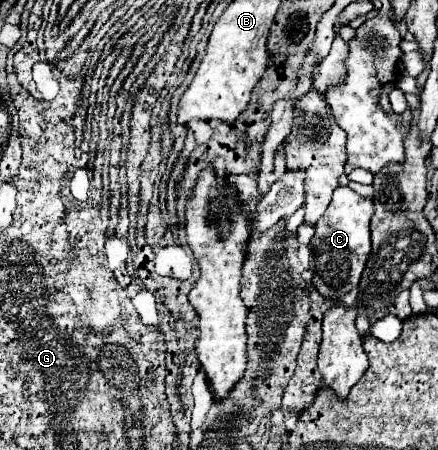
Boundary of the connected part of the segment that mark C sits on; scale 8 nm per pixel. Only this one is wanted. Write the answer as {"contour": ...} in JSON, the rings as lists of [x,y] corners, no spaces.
{"contour":[[[337,187],[333,199],[323,213],[323,217],[315,225],[315,237],[309,245],[311,249],[311,271],[313,271],[313,287],[321,297],[339,303],[345,293],[357,287],[359,277],[365,269],[371,237],[369,237],[369,221],[373,215],[373,201],[357,195],[349,187]]]}

